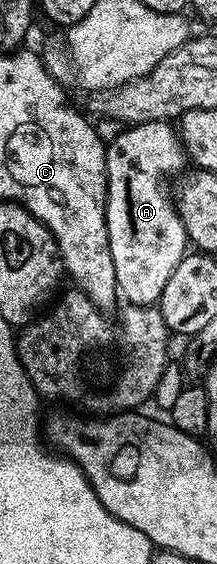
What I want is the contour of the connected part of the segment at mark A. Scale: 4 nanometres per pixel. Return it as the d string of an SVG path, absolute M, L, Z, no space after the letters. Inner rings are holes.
M167 120L122 127L121 133L107 144L105 221L111 242L111 259L115 261L117 290L124 299L126 296L129 304L156 305L163 294L163 286L167 286L171 274L175 274L175 266L179 266L179 262L187 255L187 249L190 247L189 235L177 213L171 188L170 192L168 188L169 179L176 172L186 171L185 164L187 165L187 155L178 129Z

